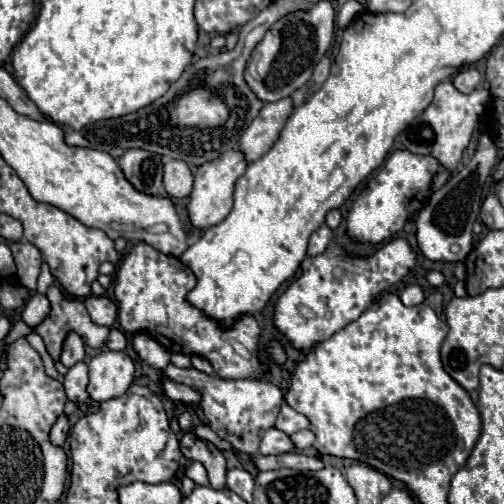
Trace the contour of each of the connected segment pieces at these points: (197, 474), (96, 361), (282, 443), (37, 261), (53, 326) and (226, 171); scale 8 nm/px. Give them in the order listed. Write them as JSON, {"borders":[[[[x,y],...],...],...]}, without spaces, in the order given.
{"borders":[[[[192,462],[185,472],[185,475],[190,478],[190,480],[194,480],[196,484],[200,484],[200,486],[206,486],[208,484],[208,478],[206,478],[206,468],[200,464],[200,462]]],[[[104,350],[92,358],[88,368],[90,382],[86,392],[94,402],[106,402],[122,396],[134,378],[134,362],[124,352]]],[[[270,428],[264,432],[260,440],[260,454],[282,454],[282,452],[294,452],[296,446],[292,444],[290,436],[278,428]]],[[[10,242],[10,250],[14,254],[20,284],[30,292],[36,292],[36,280],[40,276],[40,264],[42,264],[38,248],[26,242]]],[[[52,284],[48,288],[48,300],[52,304],[52,312],[34,330],[42,336],[46,348],[54,360],[60,358],[62,340],[66,338],[66,332],[70,332],[70,330],[74,330],[82,337],[85,345],[91,348],[101,348],[102,344],[105,344],[110,330],[106,326],[98,326],[90,320],[82,300],[70,300],[58,288],[58,284]]],[[[238,150],[224,152],[222,156],[218,156],[218,160],[212,160],[210,164],[202,164],[196,170],[194,186],[188,196],[188,204],[186,204],[186,212],[188,212],[188,220],[190,220],[192,228],[208,230],[210,226],[214,226],[226,218],[226,212],[230,212],[230,208],[232,208],[234,184],[242,176],[244,170],[246,170],[246,160],[244,160],[242,152],[238,152]]]]}

